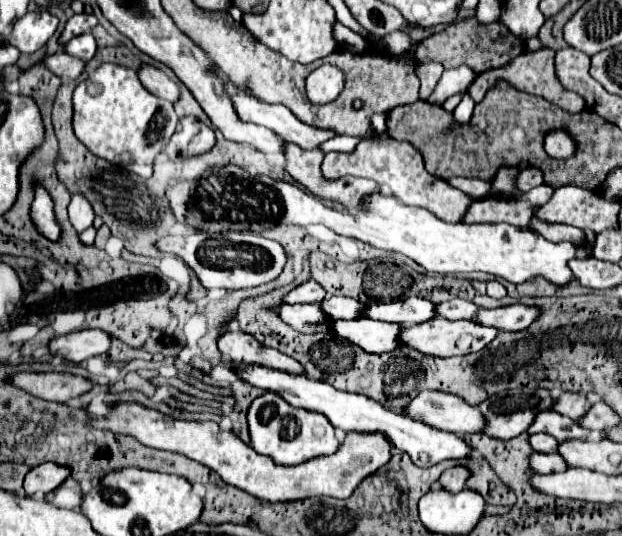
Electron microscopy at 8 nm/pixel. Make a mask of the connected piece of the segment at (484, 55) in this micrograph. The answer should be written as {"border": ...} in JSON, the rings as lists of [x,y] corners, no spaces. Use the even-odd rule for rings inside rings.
{"border":[[[474,17],[472,19],[464,19],[458,23],[448,25],[442,33],[436,33],[428,39],[424,39],[418,45],[416,51],[416,61],[426,63],[426,61],[438,61],[444,65],[444,69],[458,67],[458,65],[476,65],[476,63],[506,63],[510,61],[508,57],[516,57],[522,55],[526,51],[526,43],[524,39],[516,39],[516,35],[512,35],[508,31],[508,27],[504,27],[504,23],[488,23],[482,25],[478,23]],[[512,45],[512,47],[508,47]]]}

